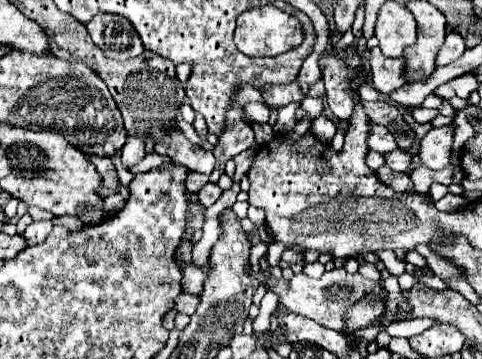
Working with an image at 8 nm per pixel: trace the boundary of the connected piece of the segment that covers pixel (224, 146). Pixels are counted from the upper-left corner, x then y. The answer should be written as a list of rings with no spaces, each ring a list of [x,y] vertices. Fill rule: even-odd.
[[[225,131],[221,137],[219,137],[219,145],[213,149],[213,153],[215,153],[215,159],[217,159],[217,169],[213,169],[213,173],[209,175],[209,179],[213,181],[213,183],[217,183],[219,181],[219,175],[225,171],[223,167],[225,167],[225,161],[229,161],[229,159],[233,159],[235,155],[239,155],[239,153],[243,153],[247,149],[247,143],[239,143],[237,141],[237,131]]]

